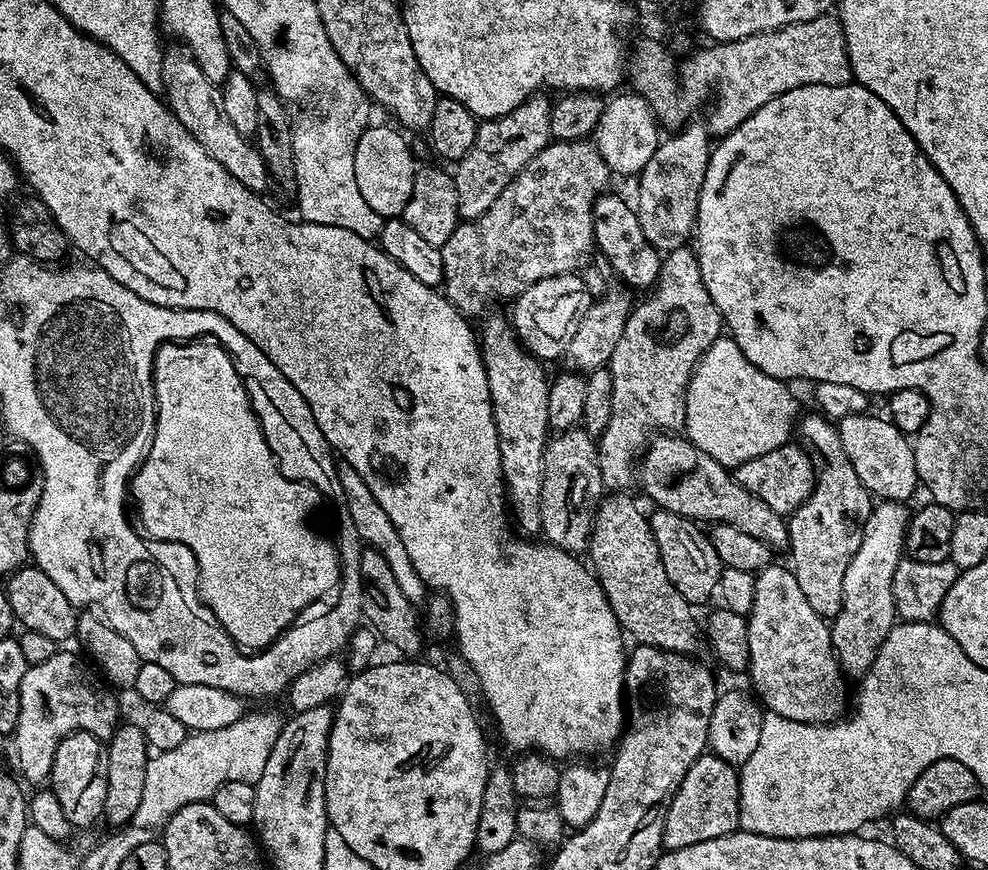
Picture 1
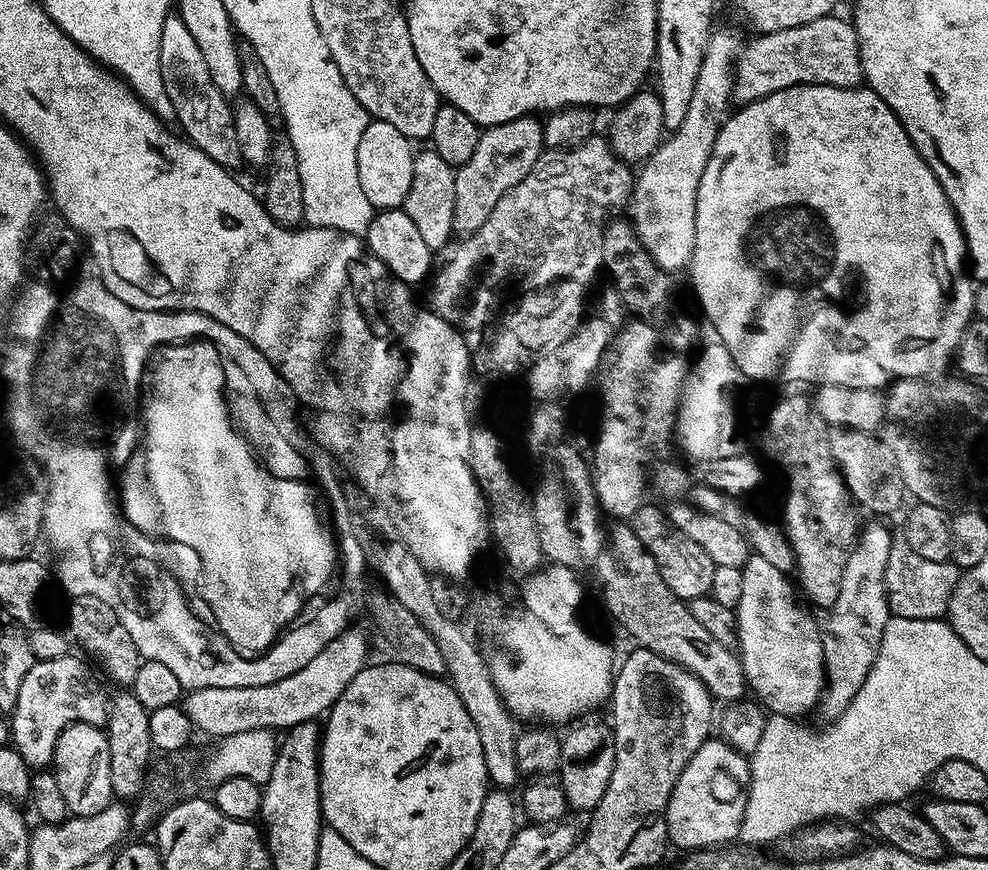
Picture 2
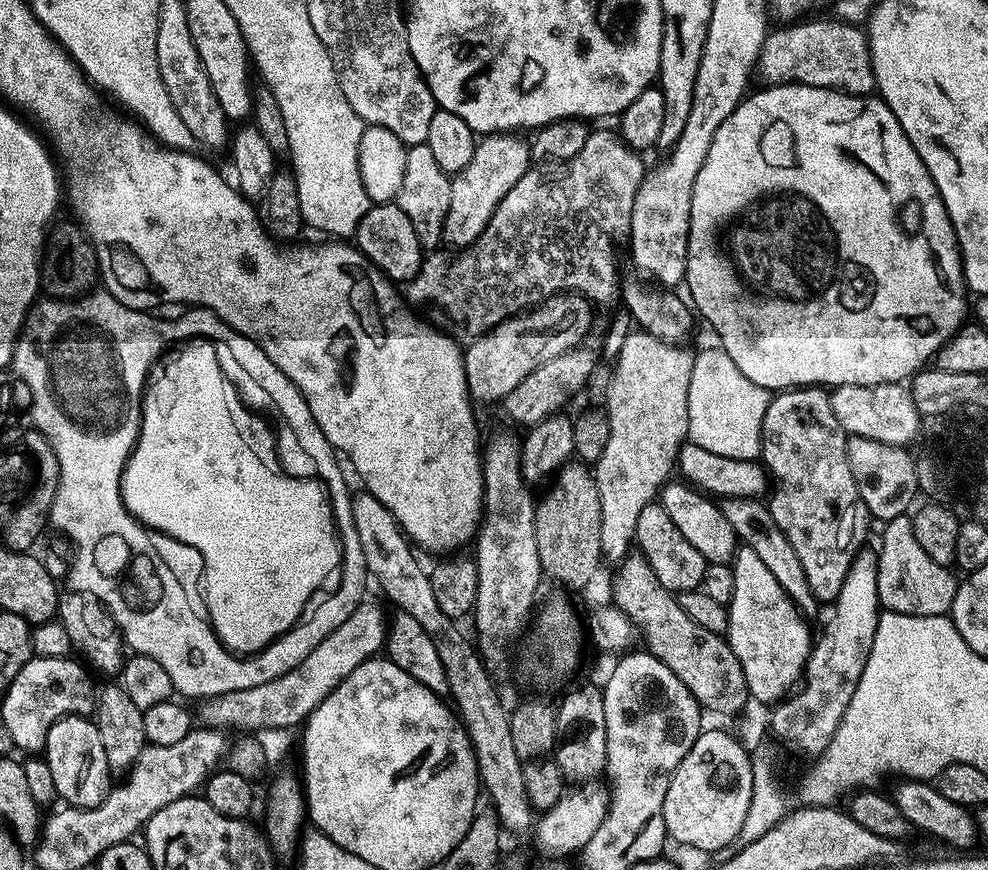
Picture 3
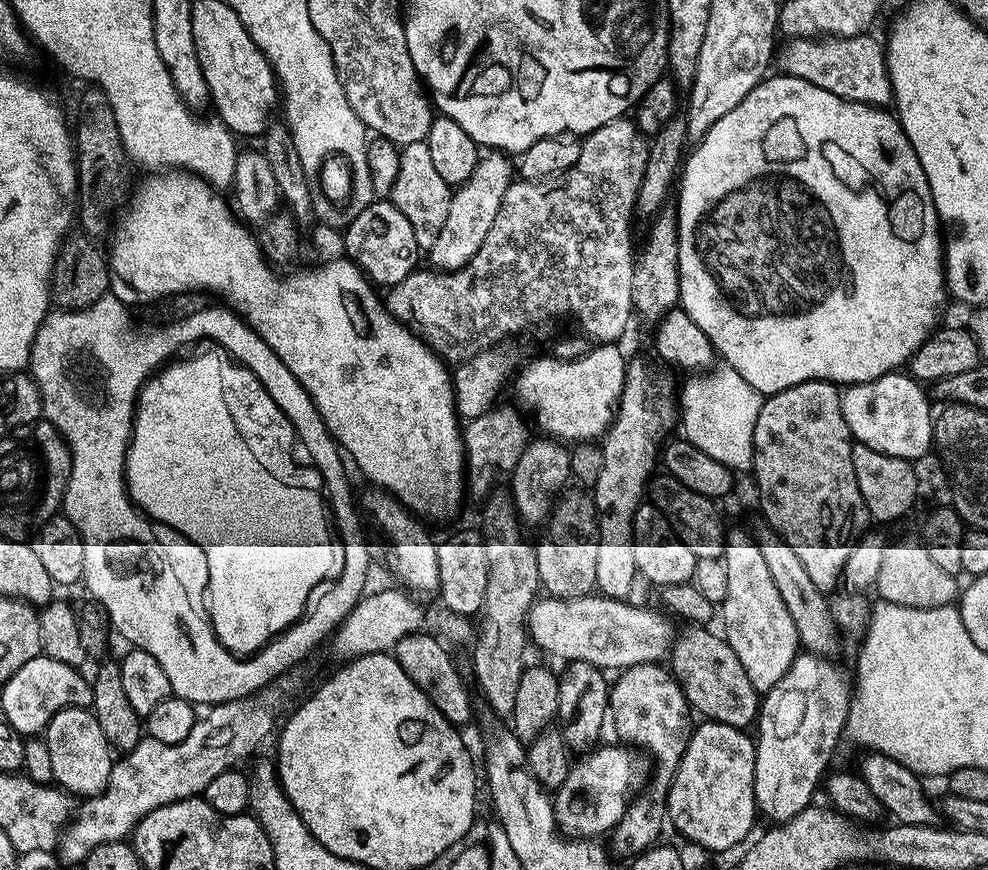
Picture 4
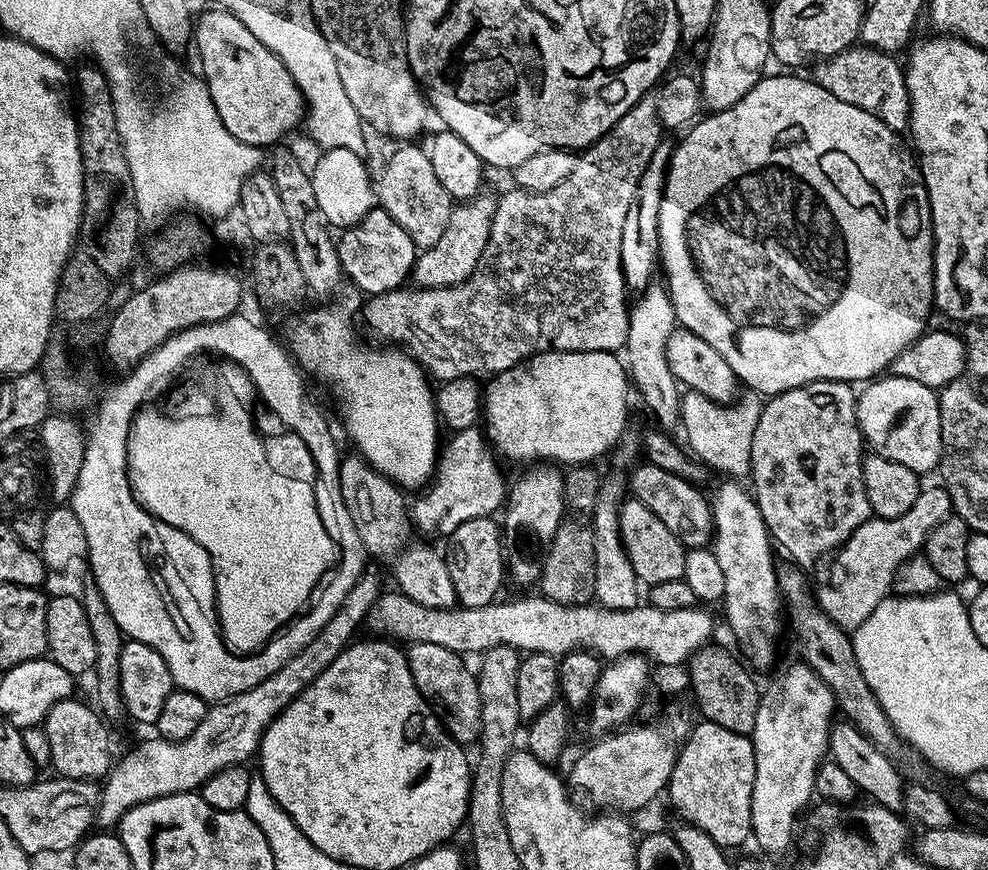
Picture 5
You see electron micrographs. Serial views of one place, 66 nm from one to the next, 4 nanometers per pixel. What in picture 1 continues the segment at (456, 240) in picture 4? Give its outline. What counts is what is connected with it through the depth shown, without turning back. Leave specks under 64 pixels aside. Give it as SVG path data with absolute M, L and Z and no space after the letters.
M537 94L510 110L510 114L483 121L477 127L474 146L470 146L467 154L455 165L454 179L460 199L461 221L477 220L492 205L494 198L498 198L513 178L549 144L552 140L551 113L550 100L544 94Z

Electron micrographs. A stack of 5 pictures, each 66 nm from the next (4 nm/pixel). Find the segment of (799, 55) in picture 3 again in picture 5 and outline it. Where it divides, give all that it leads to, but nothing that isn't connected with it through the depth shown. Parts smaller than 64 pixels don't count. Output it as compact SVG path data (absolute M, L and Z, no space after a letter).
M853 46L821 59L815 65L814 79L830 90L834 98L842 98L842 102L850 102L850 106L858 106L858 110L866 110L866 114L874 114L874 118L890 126L892 132L903 134L909 131L912 115L904 68L896 59L895 55L879 52L876 48Z

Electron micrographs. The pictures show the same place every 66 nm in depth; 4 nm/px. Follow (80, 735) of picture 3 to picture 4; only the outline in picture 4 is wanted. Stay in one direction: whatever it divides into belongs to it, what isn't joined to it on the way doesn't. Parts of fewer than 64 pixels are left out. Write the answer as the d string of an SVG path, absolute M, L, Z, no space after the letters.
M64 708L52 716L46 729L46 741L53 767L53 781L76 798L97 796L110 778L114 749L108 743L98 718L88 708Z

